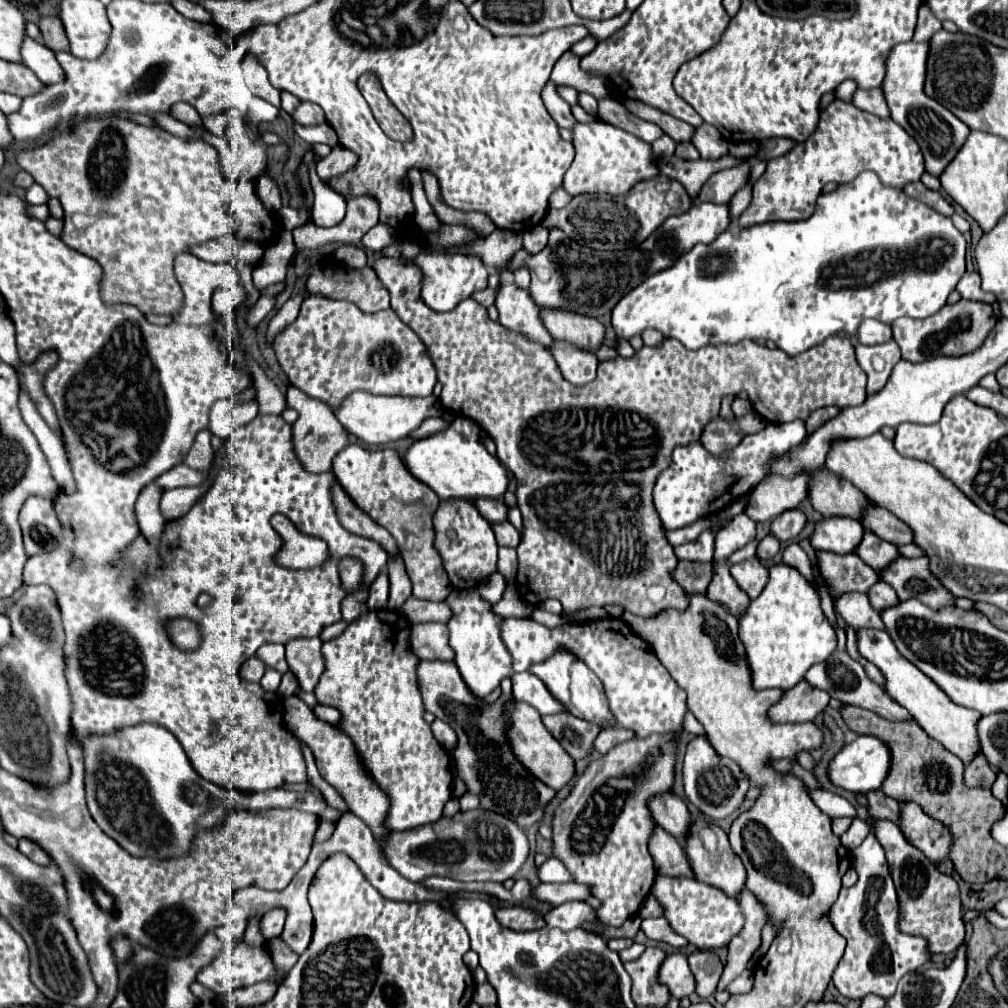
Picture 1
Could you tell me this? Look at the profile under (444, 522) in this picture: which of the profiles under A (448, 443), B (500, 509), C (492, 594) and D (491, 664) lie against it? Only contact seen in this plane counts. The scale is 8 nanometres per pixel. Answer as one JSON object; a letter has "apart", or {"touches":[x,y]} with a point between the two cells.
{"A":{"touches":[459,499]},"B":{"touches":[482,514]},"C":{"touches":[486,577]},"D":{"touches":[464,589]}}

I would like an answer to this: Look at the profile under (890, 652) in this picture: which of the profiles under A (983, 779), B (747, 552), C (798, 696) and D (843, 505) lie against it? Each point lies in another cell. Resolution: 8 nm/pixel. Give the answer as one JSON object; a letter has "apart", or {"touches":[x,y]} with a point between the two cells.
{"A":{"touches":[974,759]},"B":"apart","C":"apart","D":"apart"}

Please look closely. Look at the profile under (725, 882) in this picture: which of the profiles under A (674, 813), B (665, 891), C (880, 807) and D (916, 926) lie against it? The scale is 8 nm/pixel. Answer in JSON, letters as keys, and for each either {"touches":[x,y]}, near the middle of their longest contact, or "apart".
{"A":{"touches":[689,831]},"B":{"touches":[716,888]},"C":"apart","D":"apart"}

